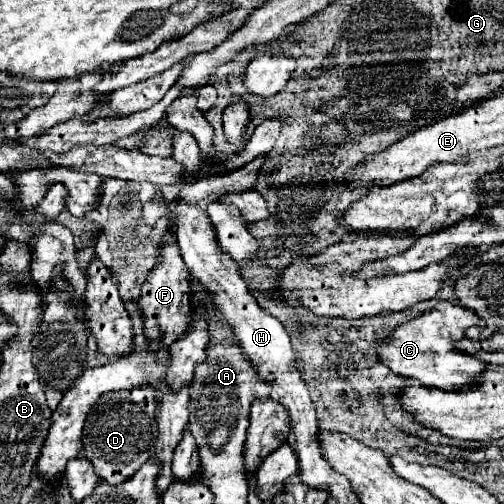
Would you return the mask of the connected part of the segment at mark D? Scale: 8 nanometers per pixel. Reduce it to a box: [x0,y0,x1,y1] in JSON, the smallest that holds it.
[83,388,157,484]

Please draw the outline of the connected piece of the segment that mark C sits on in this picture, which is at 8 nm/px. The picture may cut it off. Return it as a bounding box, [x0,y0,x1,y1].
[377,302,485,390]

